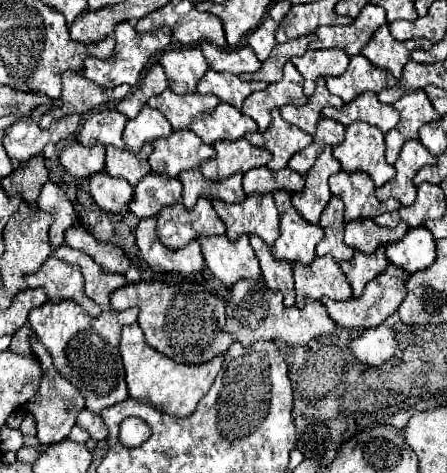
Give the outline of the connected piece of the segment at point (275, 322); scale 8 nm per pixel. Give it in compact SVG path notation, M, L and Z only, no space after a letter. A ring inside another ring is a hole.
M239 281L231 289L231 297L227 303L227 323L225 331L231 333L239 343L251 345L259 339L267 341L283 341L289 345L307 345L313 337L327 335L335 329L335 321L327 315L327 309L317 299L307 299L303 309L297 307L283 307L281 293L271 291L263 281Z

